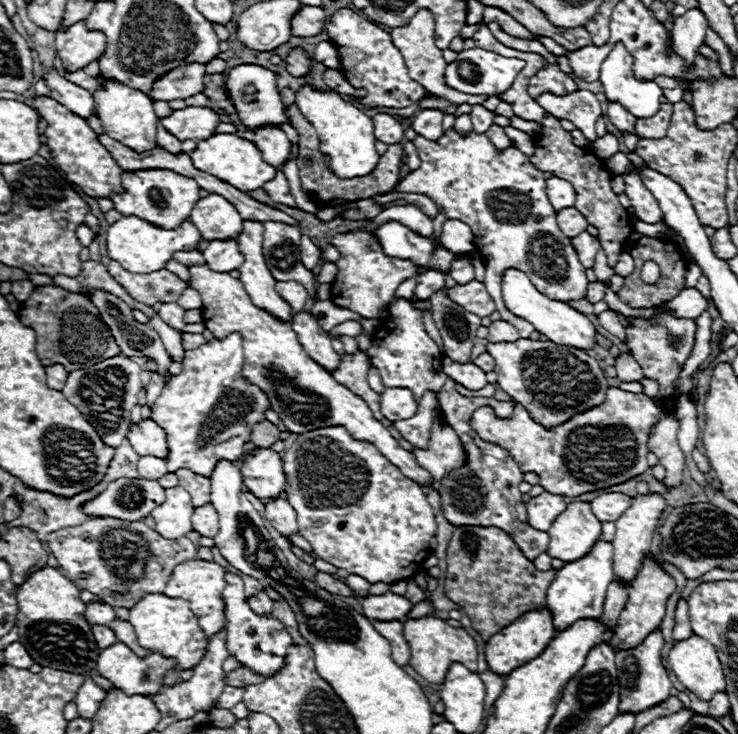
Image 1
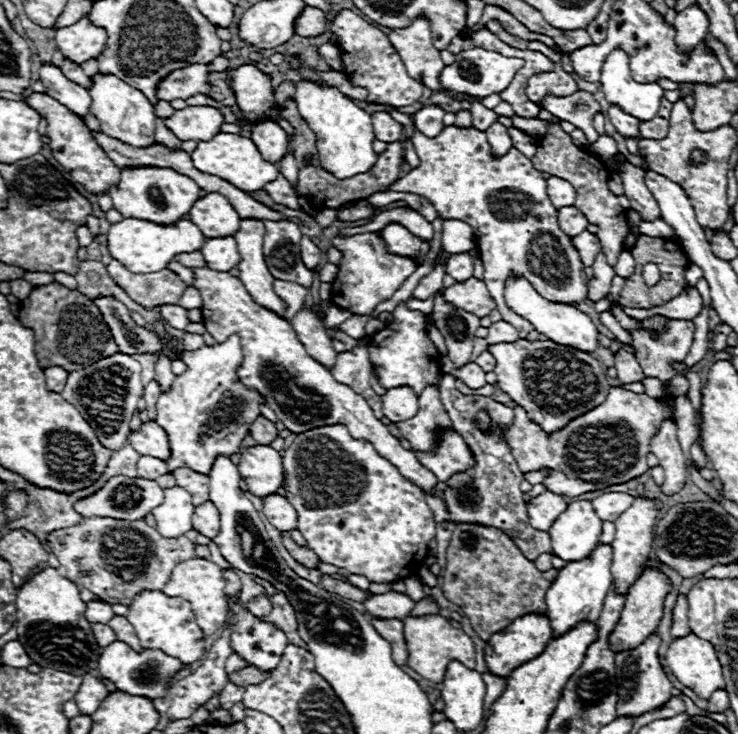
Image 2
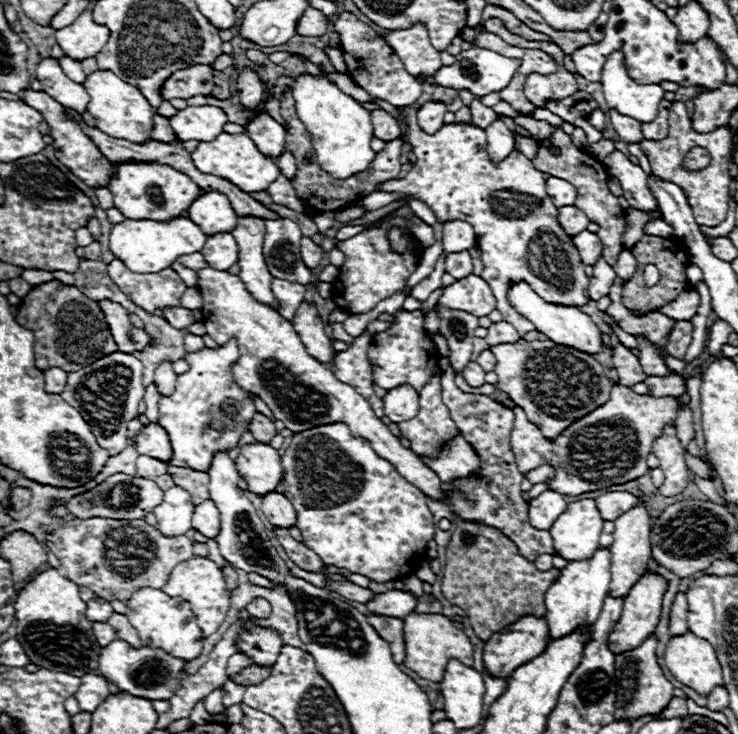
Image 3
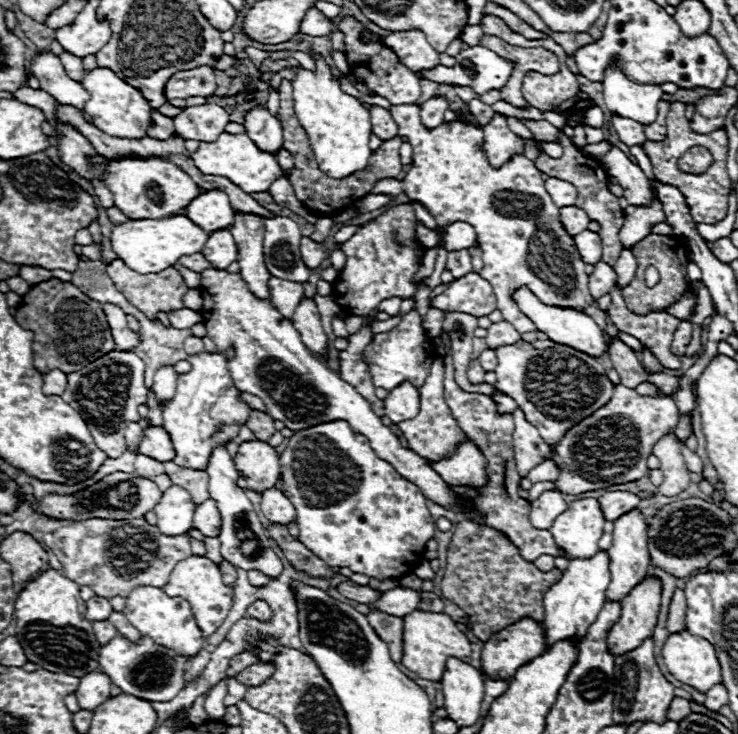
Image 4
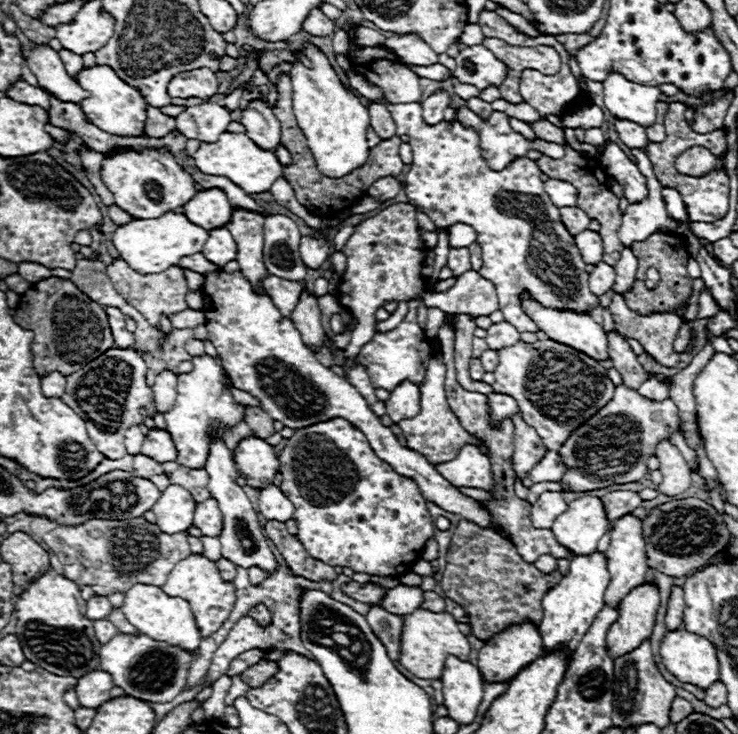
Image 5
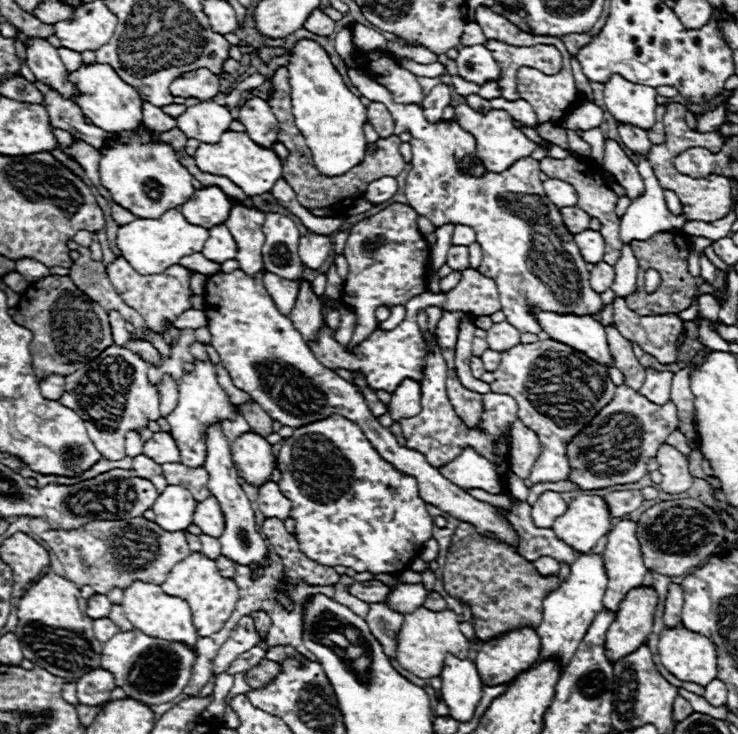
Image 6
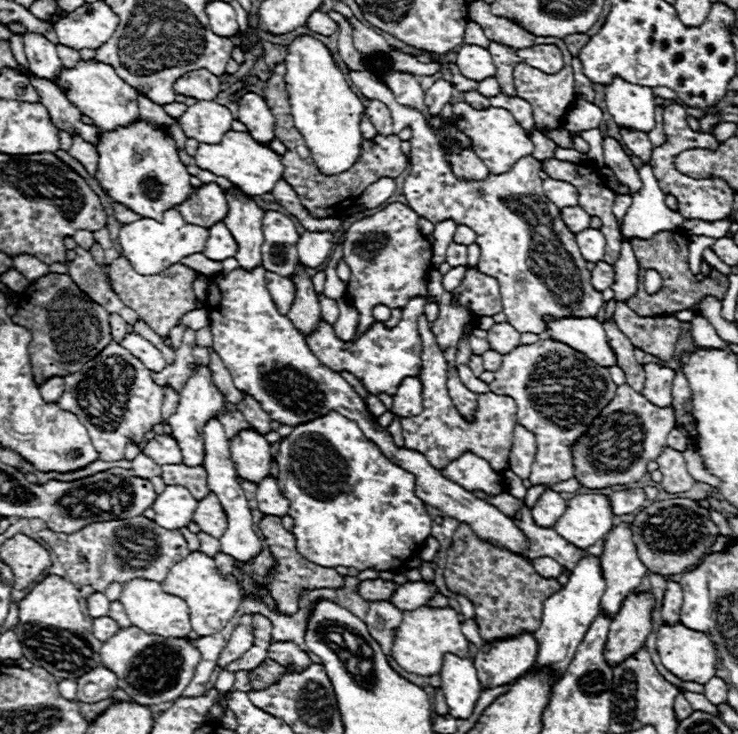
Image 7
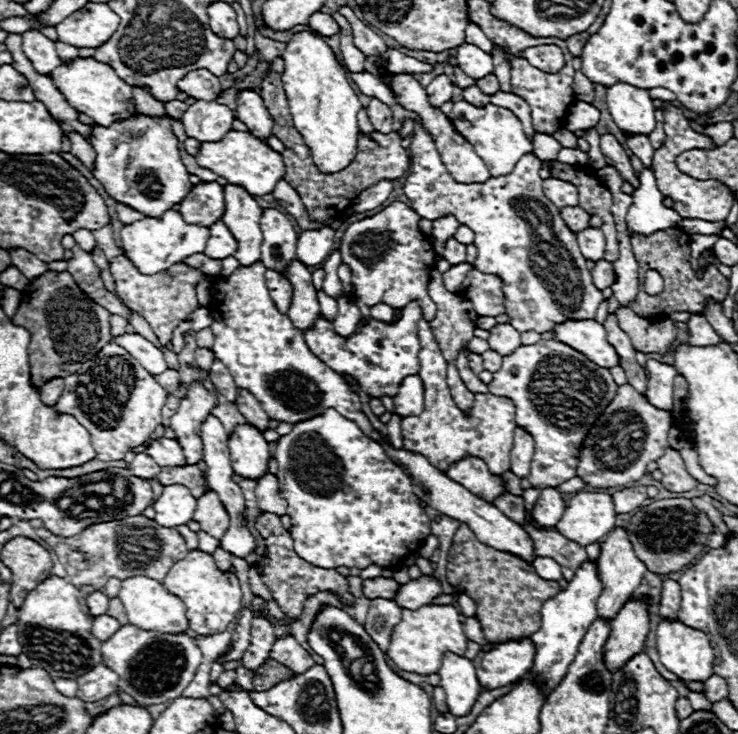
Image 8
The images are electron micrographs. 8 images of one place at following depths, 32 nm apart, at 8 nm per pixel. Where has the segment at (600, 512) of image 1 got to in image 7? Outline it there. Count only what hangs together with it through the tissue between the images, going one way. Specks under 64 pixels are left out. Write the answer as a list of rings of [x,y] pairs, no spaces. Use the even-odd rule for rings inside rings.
[[[630,488],[630,490],[620,490],[620,492],[610,494],[610,502],[616,516],[636,512],[638,508],[642,508],[644,500],[646,500],[644,488]]]

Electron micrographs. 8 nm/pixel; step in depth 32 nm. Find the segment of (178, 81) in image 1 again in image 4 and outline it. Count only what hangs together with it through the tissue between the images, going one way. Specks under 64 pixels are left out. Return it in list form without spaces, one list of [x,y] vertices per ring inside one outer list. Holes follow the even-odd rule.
[[[200,66],[194,70],[184,70],[174,74],[166,84],[166,96],[170,98],[190,98],[190,96],[212,96],[216,90],[214,70]]]

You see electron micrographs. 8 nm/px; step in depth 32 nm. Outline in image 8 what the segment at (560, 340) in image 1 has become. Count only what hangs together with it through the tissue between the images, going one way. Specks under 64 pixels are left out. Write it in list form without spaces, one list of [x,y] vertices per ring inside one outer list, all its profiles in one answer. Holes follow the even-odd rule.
[[[568,320],[556,326],[554,338],[570,344],[570,348],[578,348],[578,352],[602,368],[620,366],[620,358],[614,346],[608,342],[604,326],[596,320]]]

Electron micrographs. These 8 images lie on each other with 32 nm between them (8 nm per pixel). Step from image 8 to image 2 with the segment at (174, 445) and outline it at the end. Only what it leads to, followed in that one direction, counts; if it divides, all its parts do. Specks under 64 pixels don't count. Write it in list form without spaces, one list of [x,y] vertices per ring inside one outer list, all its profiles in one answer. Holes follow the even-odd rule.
[[[144,422],[138,432],[128,436],[128,440],[138,454],[154,456],[154,458],[160,458],[160,460],[170,458],[168,434],[156,422]]]

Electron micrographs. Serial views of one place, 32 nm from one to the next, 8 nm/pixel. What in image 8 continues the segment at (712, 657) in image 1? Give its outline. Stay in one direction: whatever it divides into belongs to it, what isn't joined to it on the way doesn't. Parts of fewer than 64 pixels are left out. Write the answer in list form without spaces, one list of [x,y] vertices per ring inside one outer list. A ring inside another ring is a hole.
[[[662,618],[660,624],[656,626],[656,650],[660,654],[660,662],[674,672],[678,678],[682,680],[706,680],[706,676],[710,676],[712,670],[712,662],[714,662],[714,654],[712,654],[712,646],[710,646],[710,638],[696,630],[690,628],[678,620],[666,620]]]

